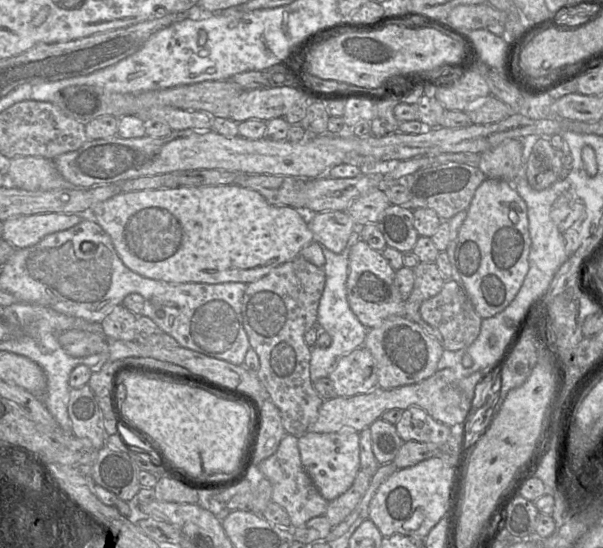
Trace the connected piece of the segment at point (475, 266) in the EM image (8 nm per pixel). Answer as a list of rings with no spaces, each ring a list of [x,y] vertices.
[[[486,178],[476,189],[457,237],[455,262],[462,288],[476,313],[486,319],[503,311],[520,290],[529,269],[531,247],[527,205],[513,185],[506,180]]]

